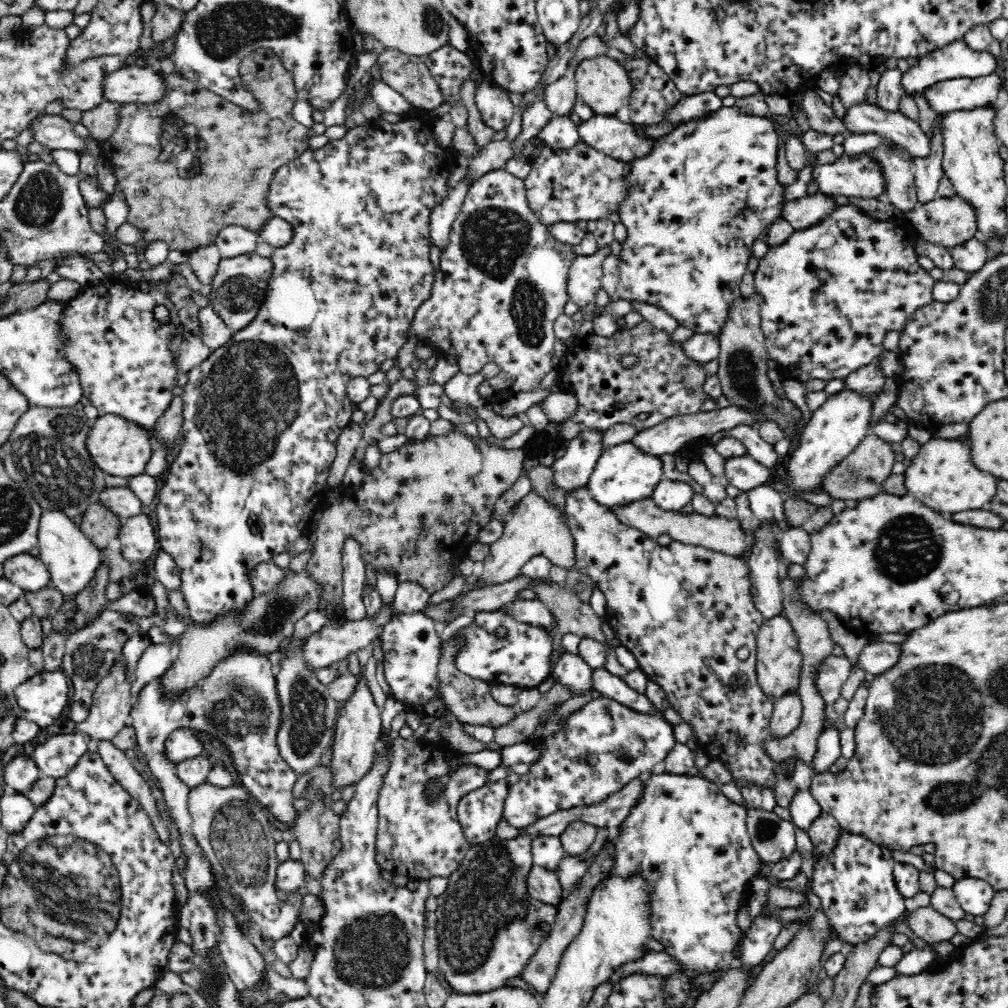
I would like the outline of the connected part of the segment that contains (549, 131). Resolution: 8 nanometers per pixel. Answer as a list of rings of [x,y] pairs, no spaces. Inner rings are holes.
[[[552,116],[537,134],[539,146],[553,149],[572,148],[579,143],[576,124],[568,117]]]

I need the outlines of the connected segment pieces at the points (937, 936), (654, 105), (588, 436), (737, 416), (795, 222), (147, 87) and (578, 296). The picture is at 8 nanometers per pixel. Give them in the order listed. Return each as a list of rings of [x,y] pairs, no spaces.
[[[930,905],[908,911],[904,923],[911,930],[914,938],[921,938],[930,946],[942,940],[949,941],[957,933],[954,921],[942,916]]]
[[[628,57],[624,68],[633,84],[629,100],[632,122],[646,125],[662,123],[662,114],[670,110],[683,94],[658,63],[648,57],[641,60]]]
[[[584,431],[567,444],[565,454],[550,466],[553,484],[567,492],[586,487],[602,450],[602,431]]]
[[[732,405],[715,411],[700,411],[693,415],[682,415],[668,419],[652,428],[638,432],[628,441],[638,447],[642,453],[660,458],[663,454],[680,452],[686,440],[717,438],[724,430],[730,430],[730,428],[736,425],[752,426],[755,422],[763,422],[764,420],[768,420],[768,418],[761,410],[760,412],[756,412],[755,410],[748,410],[741,406]]]
[[[822,191],[807,193],[803,198],[788,200],[783,204],[782,218],[788,220],[795,230],[812,228],[824,222],[840,208],[831,195]]]
[[[127,64],[116,72],[111,72],[104,79],[104,98],[130,103],[159,103],[166,94],[166,83],[160,71],[150,66]]]
[[[610,245],[598,248],[591,255],[577,255],[568,272],[567,291],[569,300],[584,308],[594,301],[600,290],[604,260],[611,253]]]

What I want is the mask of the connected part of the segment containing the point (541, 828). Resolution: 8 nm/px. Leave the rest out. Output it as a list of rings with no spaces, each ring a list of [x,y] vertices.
[[[640,776],[604,800],[550,814],[532,826],[526,827],[525,833],[517,839],[504,840],[494,834],[492,838],[480,844],[470,845],[468,852],[465,852],[464,860],[460,860],[458,868],[447,877],[446,889],[437,896],[435,910],[437,916],[435,931],[439,950],[438,968],[444,973],[454,992],[472,994],[472,992],[490,992],[490,990],[504,987],[504,982],[508,978],[519,976],[532,956],[535,956],[542,940],[548,936],[556,920],[558,909],[532,898],[527,891],[527,876],[534,865],[531,853],[532,840],[540,834],[559,837],[562,831],[575,821],[608,827],[612,831],[616,830],[636,804],[642,792],[642,784],[644,784],[644,777]]]

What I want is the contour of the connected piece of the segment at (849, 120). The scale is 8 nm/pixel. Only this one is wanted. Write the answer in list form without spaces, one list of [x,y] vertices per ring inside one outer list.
[[[868,102],[851,106],[844,117],[850,133],[879,134],[906,149],[915,160],[926,160],[931,153],[930,138],[917,121],[904,115],[901,110],[886,112]]]

